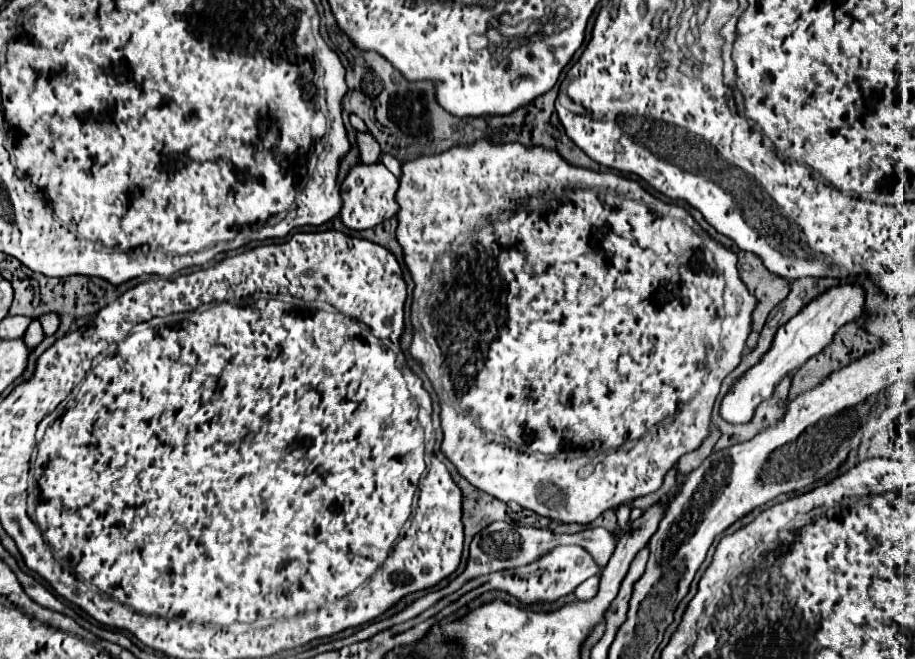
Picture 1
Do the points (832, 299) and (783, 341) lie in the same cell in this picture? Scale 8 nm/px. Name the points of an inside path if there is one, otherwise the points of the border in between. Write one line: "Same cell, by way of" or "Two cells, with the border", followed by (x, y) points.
Same cell, by way of (797, 324), (791, 334)

